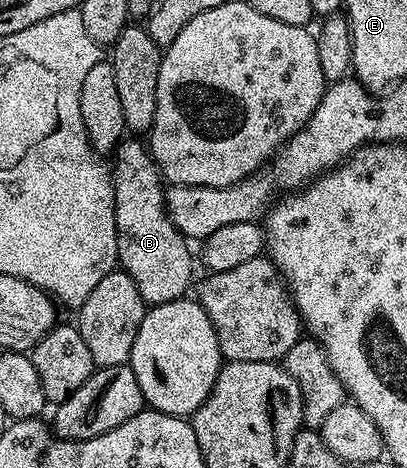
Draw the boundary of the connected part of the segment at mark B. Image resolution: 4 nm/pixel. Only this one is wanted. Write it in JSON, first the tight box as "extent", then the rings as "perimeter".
{"extent":[112,140,196,307],"perimeter":[[[129,140],[123,141],[119,145],[116,151],[116,157],[118,157],[118,163],[113,163],[112,166],[112,177],[114,179],[114,215],[116,216],[116,232],[118,233],[118,260],[121,266],[121,269],[126,272],[128,276],[135,281],[137,291],[140,292],[140,296],[143,297],[143,300],[147,307],[159,306],[160,304],[168,304],[172,300],[183,297],[187,293],[186,290],[190,286],[190,281],[194,278],[194,262],[196,266],[196,258],[190,255],[190,250],[188,247],[188,240],[183,236],[178,229],[173,226],[170,222],[170,217],[166,215],[166,208],[164,205],[164,179],[158,169],[158,165],[154,163],[153,158],[150,157],[149,149],[145,145],[142,146],[141,141],[130,140],[134,142],[129,142]]]}

